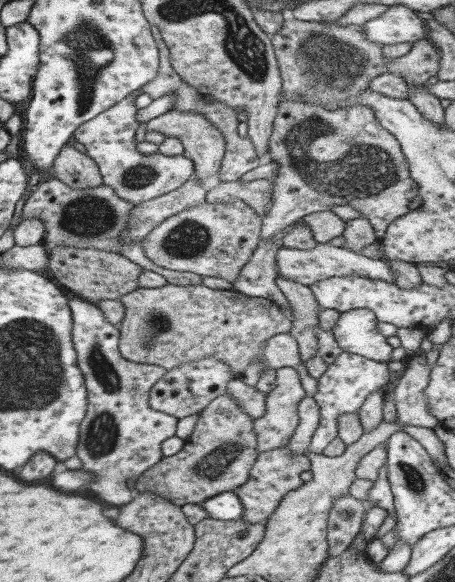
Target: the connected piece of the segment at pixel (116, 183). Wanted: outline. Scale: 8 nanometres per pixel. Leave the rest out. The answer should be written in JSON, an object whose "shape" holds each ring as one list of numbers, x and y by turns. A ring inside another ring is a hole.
{"shape":[[141,89,130,93,104,112,80,124,71,141,80,142,85,155,96,163,102,185,109,186,116,196,133,205,166,194,193,178,193,162,183,154,166,156,158,152,144,154,136,150,134,135,139,124,134,117,138,109,134,107,134,98,140,93]]}

